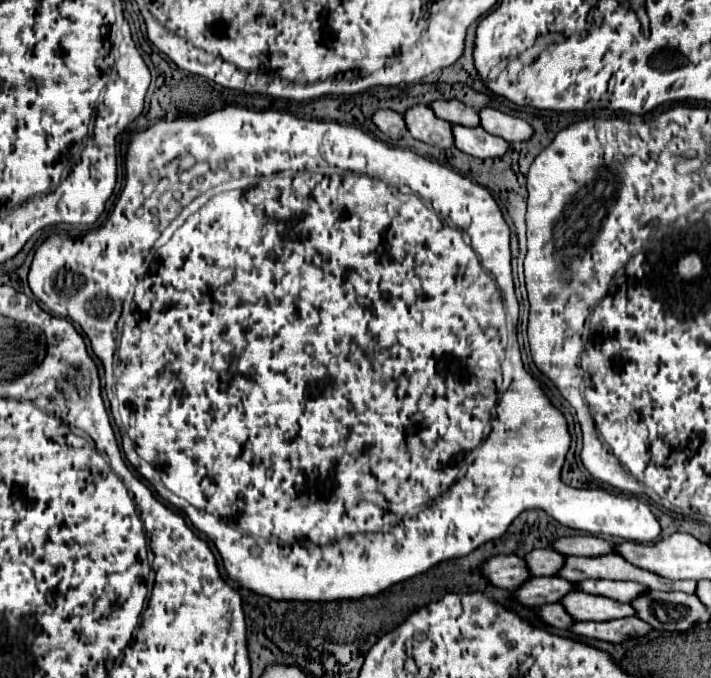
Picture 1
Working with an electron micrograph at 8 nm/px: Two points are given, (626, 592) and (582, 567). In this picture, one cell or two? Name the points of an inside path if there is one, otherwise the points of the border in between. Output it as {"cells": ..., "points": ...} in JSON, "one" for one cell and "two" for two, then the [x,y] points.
{"cells":"two","points":[[574,583],[586,579],[607,579],[622,582],[630,581],[630,583],[642,584],[642,587],[647,587],[648,589]]}

